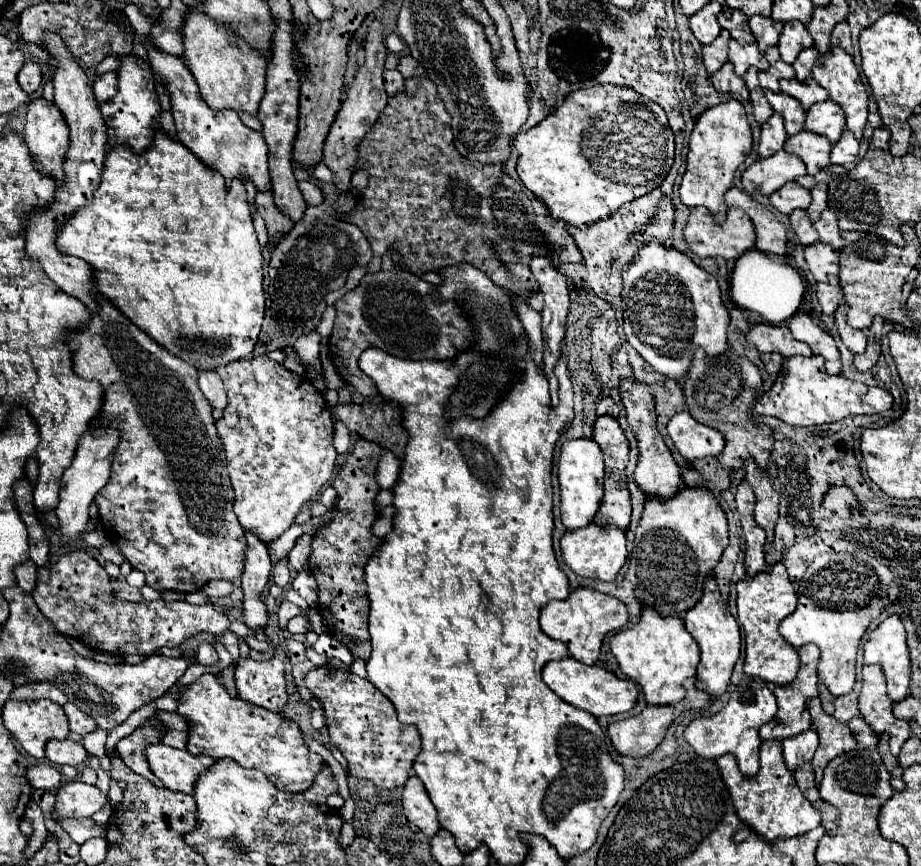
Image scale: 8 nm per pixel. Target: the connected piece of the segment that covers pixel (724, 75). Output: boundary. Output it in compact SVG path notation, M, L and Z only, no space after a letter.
M724 63L714 75L712 75L712 85L716 87L718 93L734 93L738 95L740 99L748 101L748 87L744 83L742 77L738 77L734 71L732 71L732 63Z

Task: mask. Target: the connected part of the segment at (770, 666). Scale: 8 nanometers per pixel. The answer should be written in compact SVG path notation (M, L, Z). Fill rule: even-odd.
M774 563L774 567L766 573L758 573L750 579L738 581L736 589L738 589L738 623L746 633L744 671L772 685L790 683L796 677L800 659L798 651L778 633L778 625L784 617L794 613L798 605L798 595L786 573L786 567L782 563Z

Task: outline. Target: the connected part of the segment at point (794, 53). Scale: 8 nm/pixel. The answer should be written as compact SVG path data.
M788 21L784 25L784 31L780 35L778 41L778 49L782 53L782 59L786 63L794 63L794 59L798 57L798 53L806 47L812 47L812 35L808 33L806 25L802 25L800 21Z

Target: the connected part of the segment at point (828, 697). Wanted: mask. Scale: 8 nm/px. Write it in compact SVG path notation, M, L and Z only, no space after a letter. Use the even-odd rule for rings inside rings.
M820 683L820 701L822 701L822 707L824 707L824 711L828 713L828 715L832 715L834 713L834 697L832 697L832 693L828 691L828 687L824 687L824 683Z

